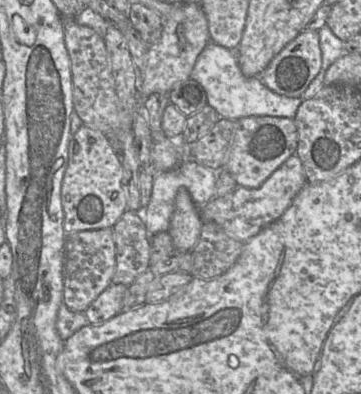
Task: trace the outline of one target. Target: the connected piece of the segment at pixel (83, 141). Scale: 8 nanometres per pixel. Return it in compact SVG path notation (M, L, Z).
M82 125L70 139L68 165L61 187L64 231L113 228L127 210L124 169L107 137L98 130Z

